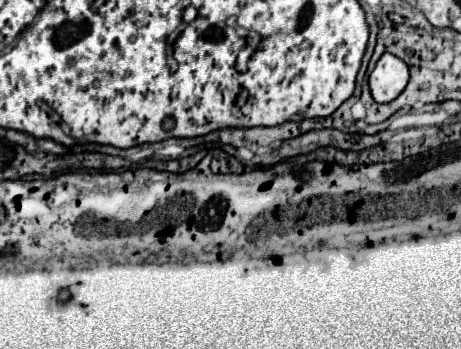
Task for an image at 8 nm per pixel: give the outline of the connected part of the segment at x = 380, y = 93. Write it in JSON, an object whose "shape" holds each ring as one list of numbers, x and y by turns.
{"shape":[[384,53,368,79,376,103,394,101,408,85,408,65,400,61,396,55]]}

